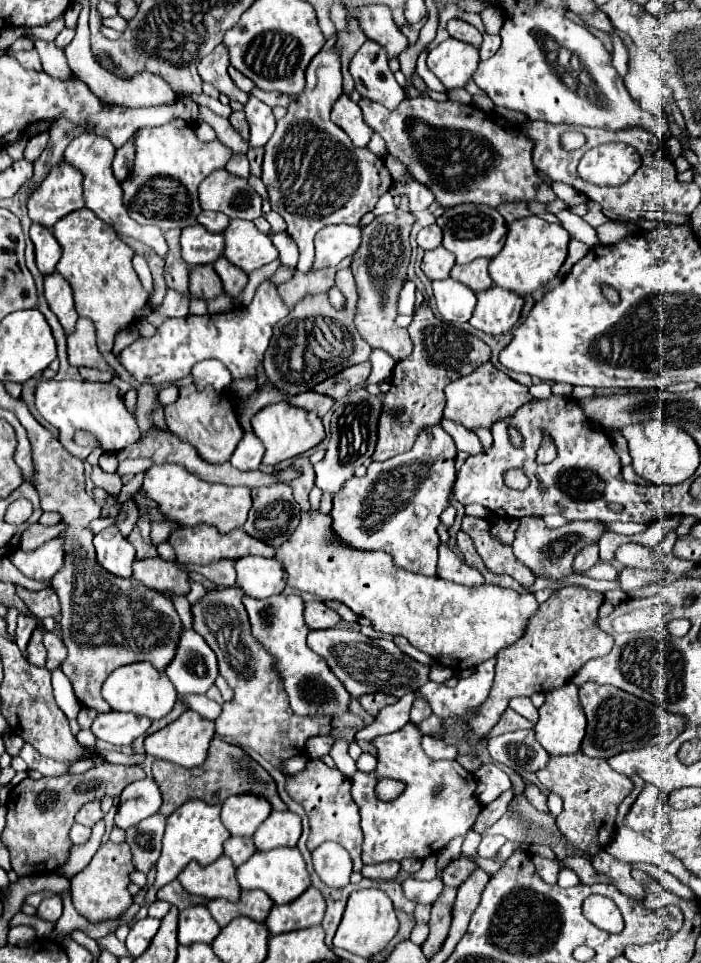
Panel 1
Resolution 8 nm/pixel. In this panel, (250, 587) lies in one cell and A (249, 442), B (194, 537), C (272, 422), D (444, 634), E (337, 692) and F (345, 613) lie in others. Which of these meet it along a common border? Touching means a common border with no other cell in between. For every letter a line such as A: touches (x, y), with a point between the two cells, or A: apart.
A: apart
B: touches (254, 555)
C: apart
D: touches (283, 568)
E: touches (261, 598)
F: apart

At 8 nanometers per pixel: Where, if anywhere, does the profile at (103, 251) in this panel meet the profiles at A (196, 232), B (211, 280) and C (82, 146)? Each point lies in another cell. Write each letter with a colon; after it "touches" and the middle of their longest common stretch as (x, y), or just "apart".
A: apart
B: apart
C: touches (102, 219)

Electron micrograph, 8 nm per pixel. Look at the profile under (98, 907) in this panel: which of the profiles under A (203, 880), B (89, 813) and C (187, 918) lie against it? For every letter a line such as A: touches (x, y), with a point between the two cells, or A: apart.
A: apart
B: apart
C: apart

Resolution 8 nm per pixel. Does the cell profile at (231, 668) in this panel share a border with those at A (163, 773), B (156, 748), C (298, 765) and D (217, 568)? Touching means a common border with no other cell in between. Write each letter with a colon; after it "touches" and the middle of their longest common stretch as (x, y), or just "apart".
A: touches (231, 744)
B: touches (214, 728)
C: touches (286, 760)
D: touches (227, 587)

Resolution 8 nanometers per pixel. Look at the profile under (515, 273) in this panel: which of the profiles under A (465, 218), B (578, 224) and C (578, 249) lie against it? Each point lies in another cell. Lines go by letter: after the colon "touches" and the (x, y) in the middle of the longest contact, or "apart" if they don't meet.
A: touches (503, 244)
B: touches (566, 230)
C: touches (566, 257)

